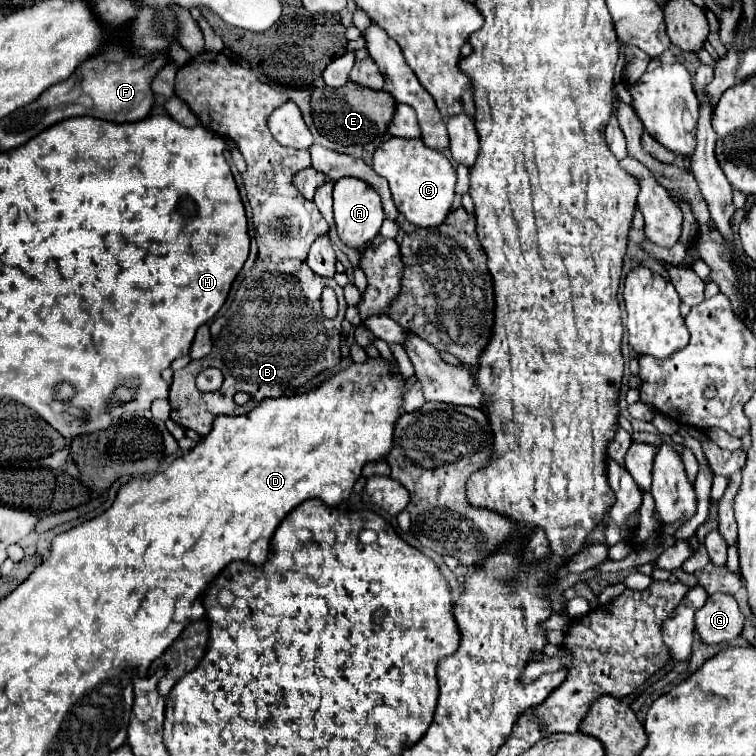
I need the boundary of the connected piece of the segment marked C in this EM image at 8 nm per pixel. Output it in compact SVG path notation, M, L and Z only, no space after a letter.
M391 137L375 151L373 169L389 181L397 209L415 227L439 227L447 219L455 197L457 175L455 165L441 151L427 147L421 139Z

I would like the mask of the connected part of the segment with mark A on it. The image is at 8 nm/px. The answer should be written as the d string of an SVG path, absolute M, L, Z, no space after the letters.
M341 177L339 181L335 181L333 185L333 211L335 211L335 227L337 227L337 235L341 237L341 241L349 247L365 247L367 243L371 243L371 239L375 239L375 235L379 233L379 227L385 219L383 207L381 207L381 197L375 193L375 189L371 185L367 185L365 181L357 179L357 177Z

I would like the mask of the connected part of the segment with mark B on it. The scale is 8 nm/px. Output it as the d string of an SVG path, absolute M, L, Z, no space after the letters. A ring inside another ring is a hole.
M207 51L177 71L175 91L205 129L231 139L241 151L247 163L243 183L253 209L255 241L259 247L255 265L247 271L233 303L211 321L211 353L191 361L173 375L169 391L171 419L185 429L207 435L217 415L245 415L259 405L259 401L281 397L285 389L297 389L315 379L321 371L335 367L341 361L339 333L347 303L335 279L319 277L307 265L311 243L329 231L317 205L307 201L291 183L291 177L299 169L311 167L311 155L309 151L279 145L267 127L269 115L275 107L287 103L289 97L257 79L249 69L227 55L211 55ZM323 287L331 287L337 293L339 315L335 319L327 319L321 313L319 299ZM207 367L223 369L225 379L219 391L203 393L197 389L195 377ZM237 391L249 391L253 399L239 407L233 401Z

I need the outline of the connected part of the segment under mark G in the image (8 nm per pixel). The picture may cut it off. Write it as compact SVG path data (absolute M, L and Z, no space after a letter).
M715 593L707 597L707 603L695 613L695 629L703 643L717 645L733 641L743 631L745 617L735 597Z

